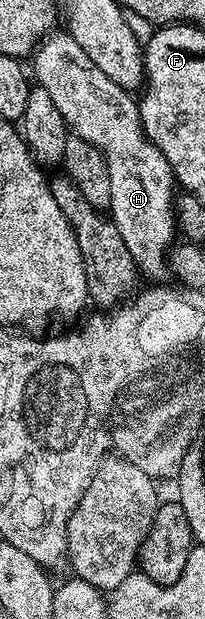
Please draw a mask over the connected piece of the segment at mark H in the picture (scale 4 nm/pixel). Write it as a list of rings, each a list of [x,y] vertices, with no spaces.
[[[52,33],[35,48],[33,52],[33,60],[35,59],[35,75],[33,71],[33,79],[38,86],[49,89],[49,97],[57,104],[57,109],[61,109],[61,117],[65,117],[67,122],[67,130],[74,138],[89,141],[97,149],[101,149],[101,153],[107,162],[109,169],[109,197],[111,205],[109,208],[109,218],[117,225],[117,233],[121,233],[121,241],[125,241],[125,249],[129,249],[129,253],[133,257],[136,267],[144,276],[147,275],[151,281],[163,281],[169,275],[169,252],[177,239],[177,224],[175,222],[175,200],[177,198],[177,184],[175,176],[171,173],[169,161],[161,153],[161,149],[157,149],[157,145],[153,145],[151,140],[147,138],[143,132],[143,122],[139,116],[138,102],[133,98],[130,90],[118,87],[113,81],[109,81],[109,77],[105,77],[105,73],[101,73],[101,69],[97,69],[97,65],[93,65],[93,61],[89,61],[89,53],[85,53],[85,49],[81,49],[81,45],[77,45],[77,41],[73,41],[73,37],[66,33]]]

